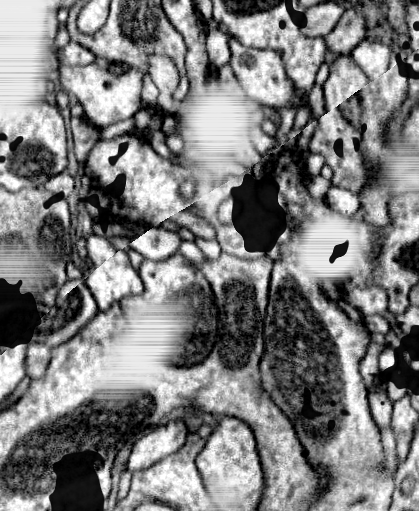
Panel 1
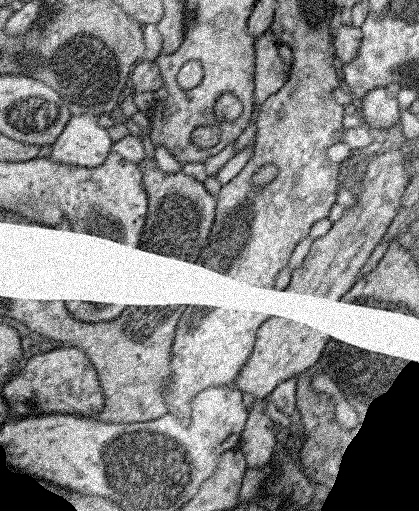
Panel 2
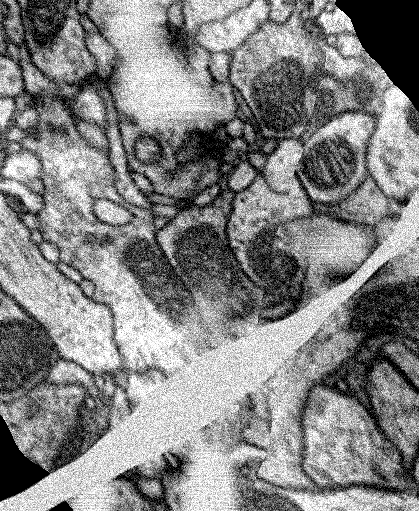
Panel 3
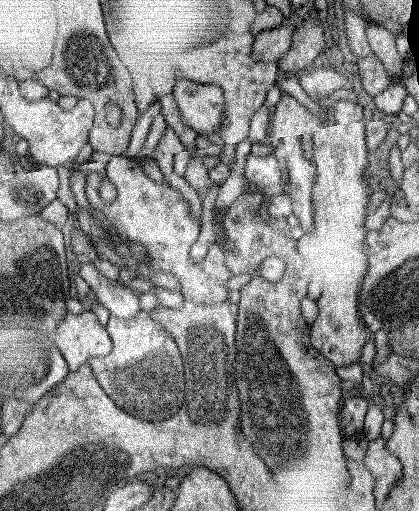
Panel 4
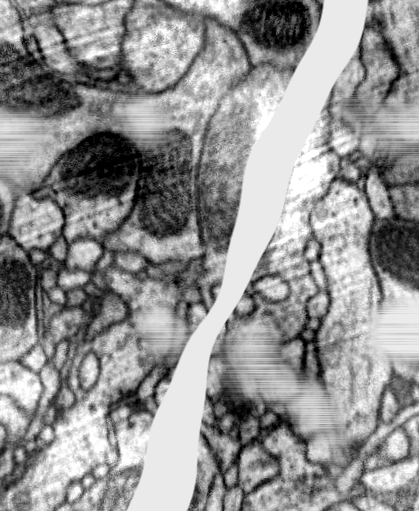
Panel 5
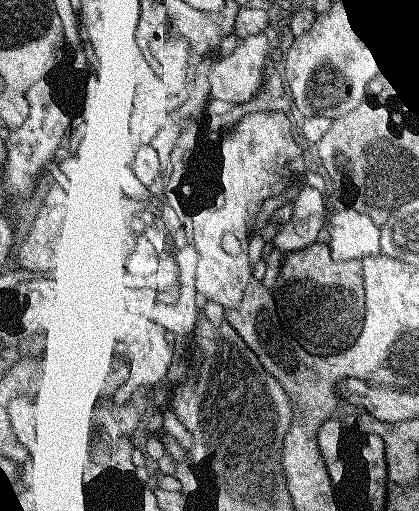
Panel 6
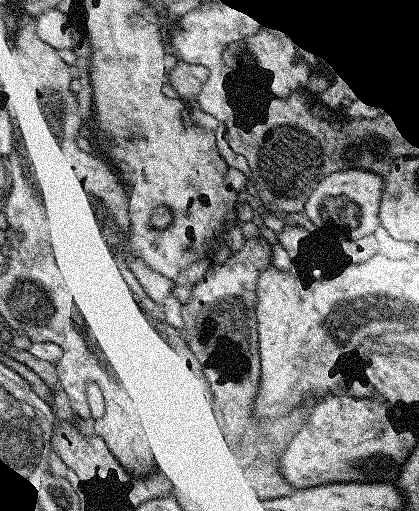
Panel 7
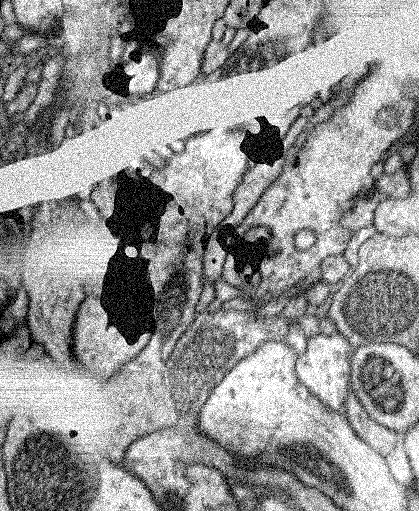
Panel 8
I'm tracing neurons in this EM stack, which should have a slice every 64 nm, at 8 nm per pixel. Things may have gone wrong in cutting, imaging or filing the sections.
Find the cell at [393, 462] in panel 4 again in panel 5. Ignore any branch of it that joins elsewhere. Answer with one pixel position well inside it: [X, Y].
[382, 71]

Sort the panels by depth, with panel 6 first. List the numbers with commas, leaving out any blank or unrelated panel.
6, 1, 4, 5, 3, 2, 8, 7

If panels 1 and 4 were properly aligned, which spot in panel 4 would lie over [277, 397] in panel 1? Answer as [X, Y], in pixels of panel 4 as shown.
[249, 445]

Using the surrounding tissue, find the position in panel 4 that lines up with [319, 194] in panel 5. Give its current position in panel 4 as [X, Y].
[321, 361]

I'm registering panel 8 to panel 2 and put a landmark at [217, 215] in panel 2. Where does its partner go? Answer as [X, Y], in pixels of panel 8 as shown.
[187, 321]

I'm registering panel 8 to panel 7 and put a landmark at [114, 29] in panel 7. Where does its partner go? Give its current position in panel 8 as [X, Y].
[369, 105]

